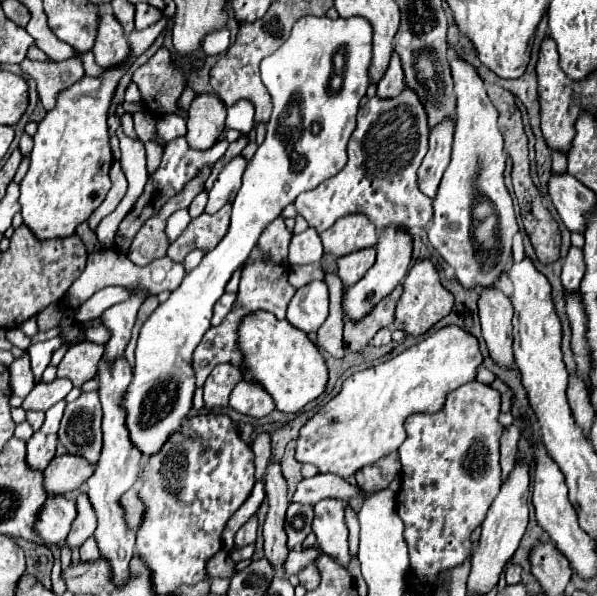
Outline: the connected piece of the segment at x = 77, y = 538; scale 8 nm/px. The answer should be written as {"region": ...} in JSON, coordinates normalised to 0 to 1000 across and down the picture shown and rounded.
{"region":[[[144,827],[131,831],[127,844],[131,844],[131,867],[127,867],[127,874],[124,874],[124,881],[121,881],[121,888],[117,888],[114,901],[111,901],[111,914],[114,914],[117,924],[134,921],[137,911],[147,901],[154,901],[157,881],[161,881],[161,874],[157,874],[157,854],[154,854]]]}

